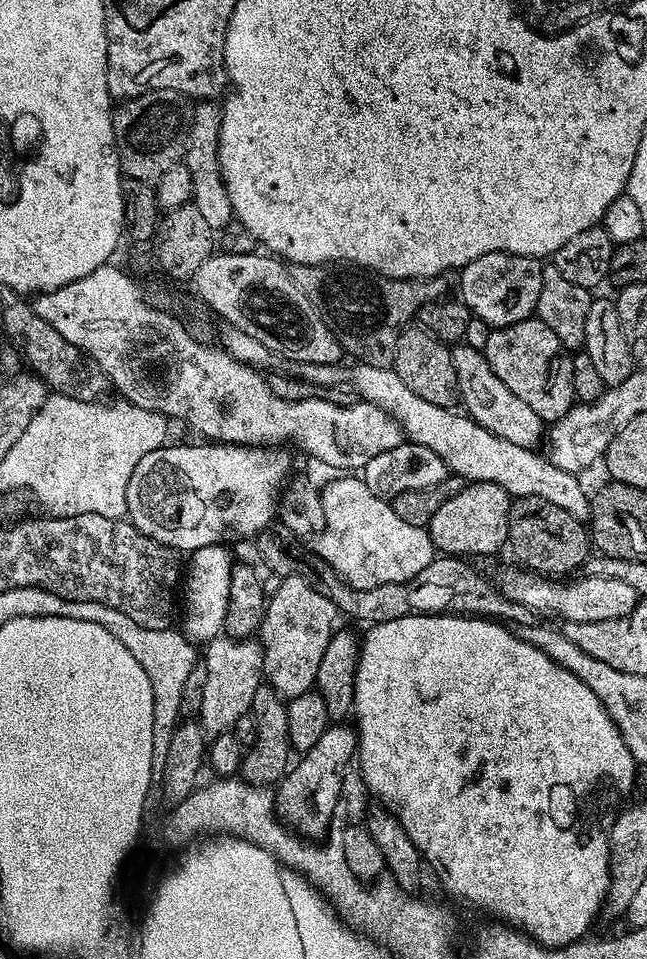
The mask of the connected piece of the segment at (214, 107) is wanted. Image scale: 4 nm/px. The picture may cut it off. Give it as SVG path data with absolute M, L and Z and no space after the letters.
M202 100L192 112L192 125L186 128L186 147L182 163L190 170L193 178L193 194L190 203L202 213L202 218L214 230L224 230L234 220L230 196L220 177L218 146L220 145L220 127L224 117L221 105L216 100Z

